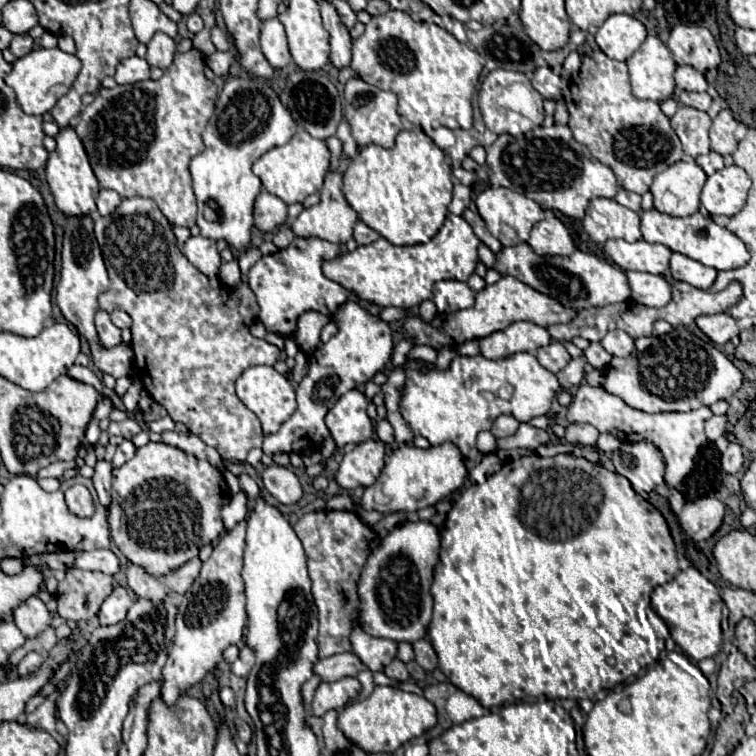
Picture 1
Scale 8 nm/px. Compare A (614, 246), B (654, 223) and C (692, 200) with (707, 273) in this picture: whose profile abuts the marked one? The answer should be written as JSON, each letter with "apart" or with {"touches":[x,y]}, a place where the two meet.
{"A":{"touches":[669,263]},"B":{"touches":[695,260]},"C":"apart"}

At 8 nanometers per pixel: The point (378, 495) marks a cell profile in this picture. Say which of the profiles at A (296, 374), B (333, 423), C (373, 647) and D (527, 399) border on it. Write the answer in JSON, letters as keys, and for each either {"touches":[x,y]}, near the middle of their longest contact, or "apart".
{"A":"apart","B":"apart","C":"apart","D":{"touches":[456,446]}}

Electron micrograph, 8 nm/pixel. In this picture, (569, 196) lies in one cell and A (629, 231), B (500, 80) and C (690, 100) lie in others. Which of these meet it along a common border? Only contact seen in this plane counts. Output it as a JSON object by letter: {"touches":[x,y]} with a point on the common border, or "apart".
{"A":{"touches":[595,198]},"B":{"touches":[511,134]},"C":"apart"}

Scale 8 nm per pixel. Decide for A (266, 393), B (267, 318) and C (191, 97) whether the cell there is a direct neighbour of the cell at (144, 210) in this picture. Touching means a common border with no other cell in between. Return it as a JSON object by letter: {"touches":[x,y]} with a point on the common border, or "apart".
{"A":{"touches":[243,402]},"B":{"touches":[254,296]},"C":{"touches":[154,202]}}

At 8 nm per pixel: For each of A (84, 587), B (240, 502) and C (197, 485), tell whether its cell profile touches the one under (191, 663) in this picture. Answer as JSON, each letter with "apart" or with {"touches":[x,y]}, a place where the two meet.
{"A":"apart","B":{"touches":[234,525]},"C":{"touches":[219,536]}}

